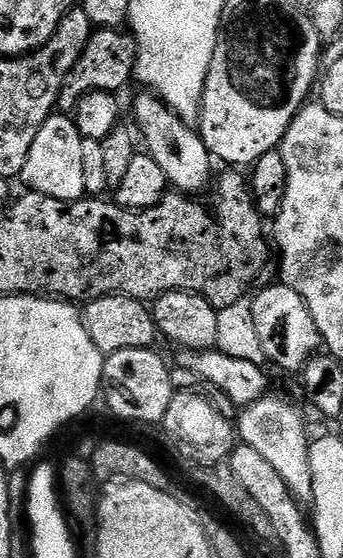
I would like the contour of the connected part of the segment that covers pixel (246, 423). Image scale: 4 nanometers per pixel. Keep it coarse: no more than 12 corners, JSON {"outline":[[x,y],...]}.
{"outline":[[275,393],[238,415],[258,449],[290,493],[311,500],[310,434]]}

